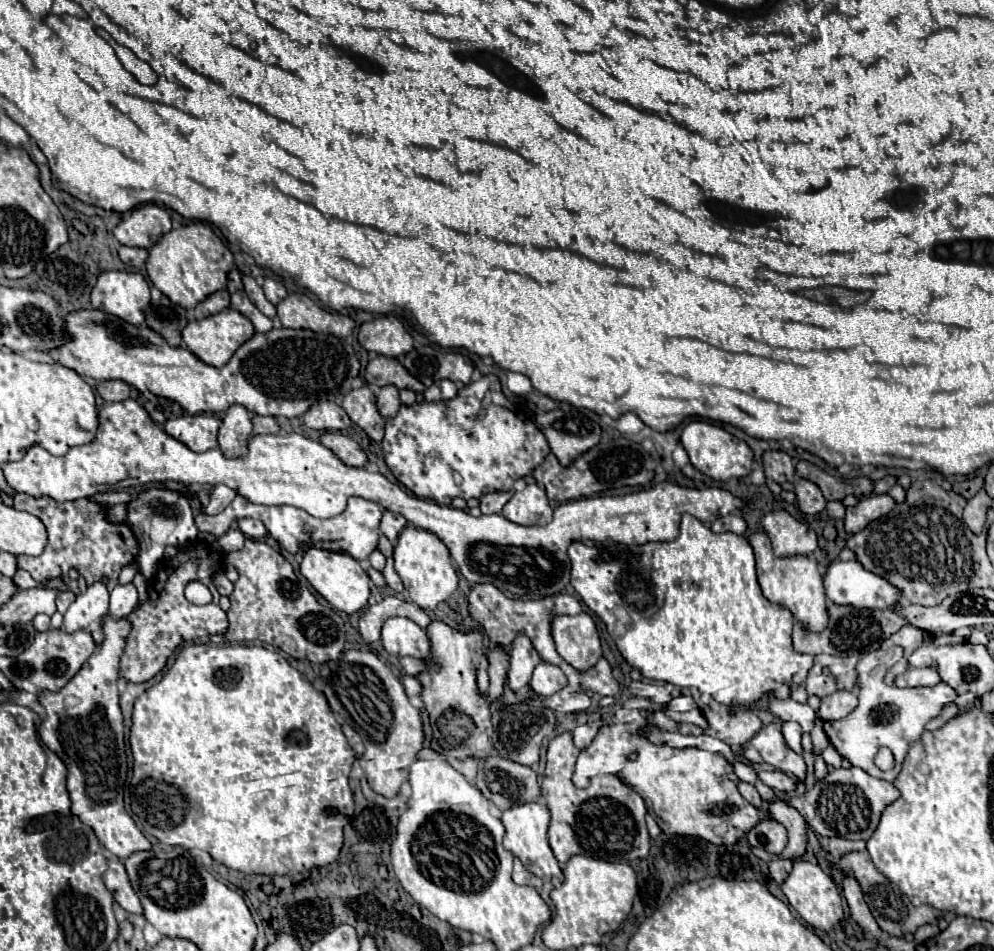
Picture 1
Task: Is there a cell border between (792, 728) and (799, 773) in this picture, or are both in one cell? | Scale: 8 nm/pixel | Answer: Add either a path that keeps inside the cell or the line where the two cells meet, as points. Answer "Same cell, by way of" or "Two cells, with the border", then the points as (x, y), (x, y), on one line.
Two cells, with the border (781, 723), (781, 732), (788, 747), (794, 753), (802, 755)

